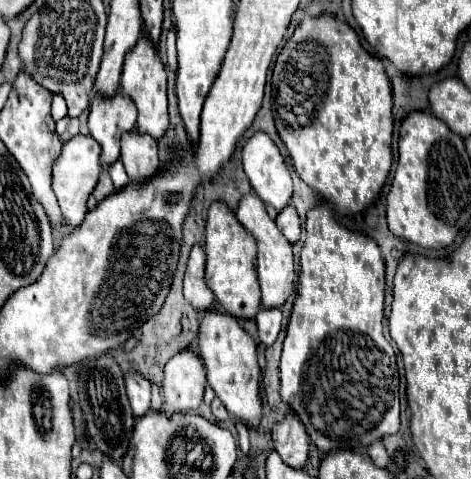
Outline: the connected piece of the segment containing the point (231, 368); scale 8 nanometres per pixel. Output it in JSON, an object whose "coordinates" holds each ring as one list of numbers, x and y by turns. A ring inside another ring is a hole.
{"coordinates":[[209,309,199,327,199,355,207,369,207,381,215,395,223,401,231,417,243,419,249,427,257,427,261,419,261,399,259,399,259,359,255,339,239,325,235,317,221,311]]}

